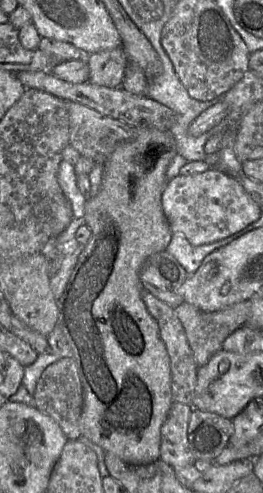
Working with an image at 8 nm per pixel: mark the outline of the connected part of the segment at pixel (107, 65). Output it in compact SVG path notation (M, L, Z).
M123 48L86 55L90 70L89 83L108 88L121 88L129 60Z

